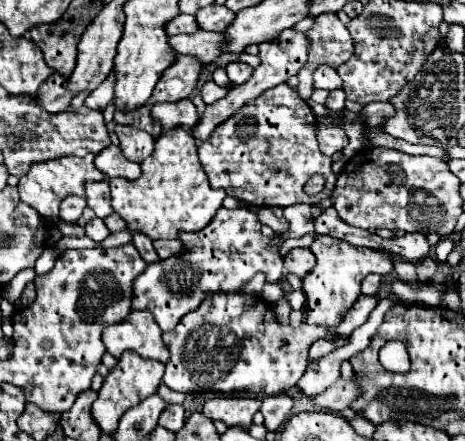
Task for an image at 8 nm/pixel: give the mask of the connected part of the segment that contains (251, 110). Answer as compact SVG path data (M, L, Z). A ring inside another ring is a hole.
M282 83L280 87L272 87L270 91L264 91L260 97L250 101L250 105L244 105L232 117L220 123L212 131L212 135L198 147L198 157L200 157L202 169L210 179L210 185L214 189L222 187L224 191L228 191L230 197L236 197L238 201L258 205L258 207L288 207L296 203L314 205L320 199L328 199L336 183L336 175L330 169L332 159L322 155L318 149L316 125L318 125L316 115L306 105L306 101L302 101L294 89ZM316 173L320 173L326 179L324 191L320 191L318 195L308 195L304 193L304 185Z

